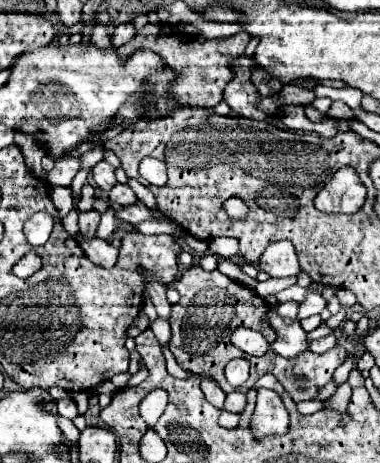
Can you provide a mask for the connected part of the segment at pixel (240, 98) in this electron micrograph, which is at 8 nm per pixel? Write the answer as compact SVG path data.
M239 57L235 65L235 79L227 85L223 99L229 103L231 111L235 115L247 117L247 119L259 119L259 121L271 121L263 111L255 107L255 103L261 99L255 91L255 85L249 81L251 75L251 59Z

